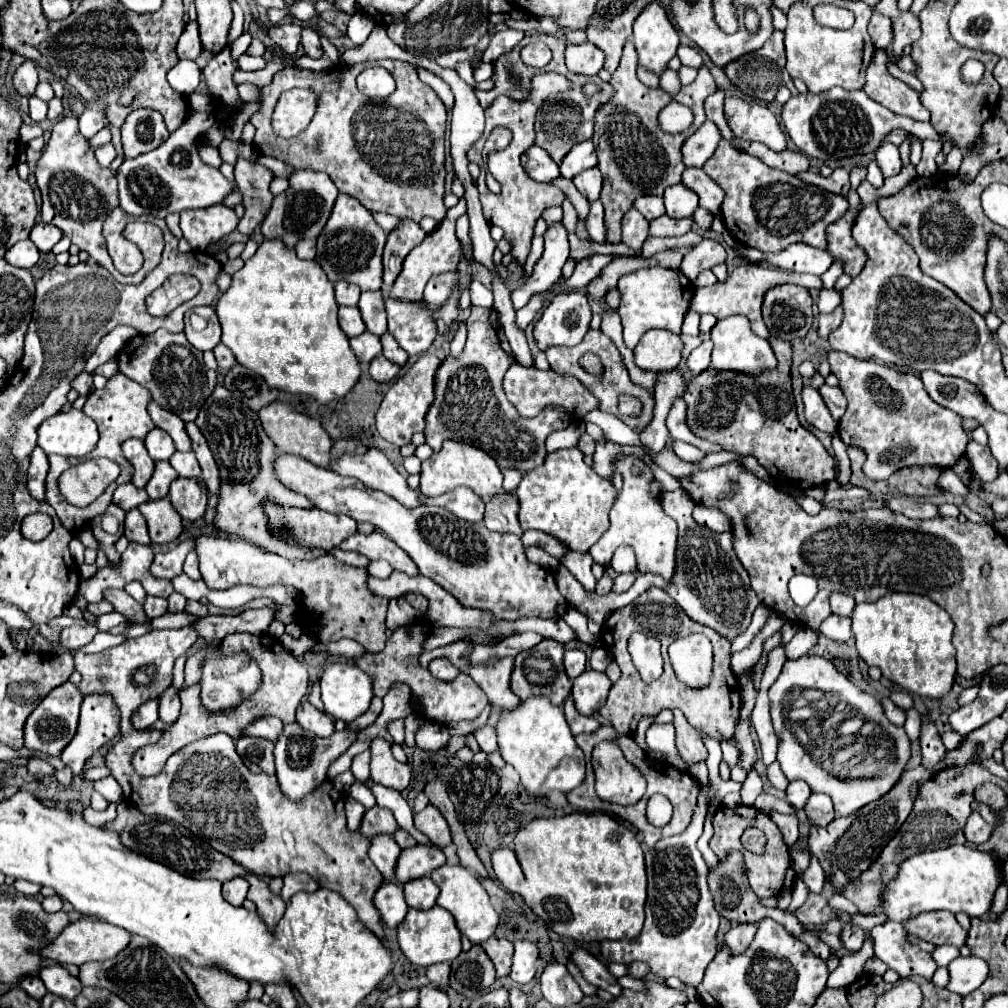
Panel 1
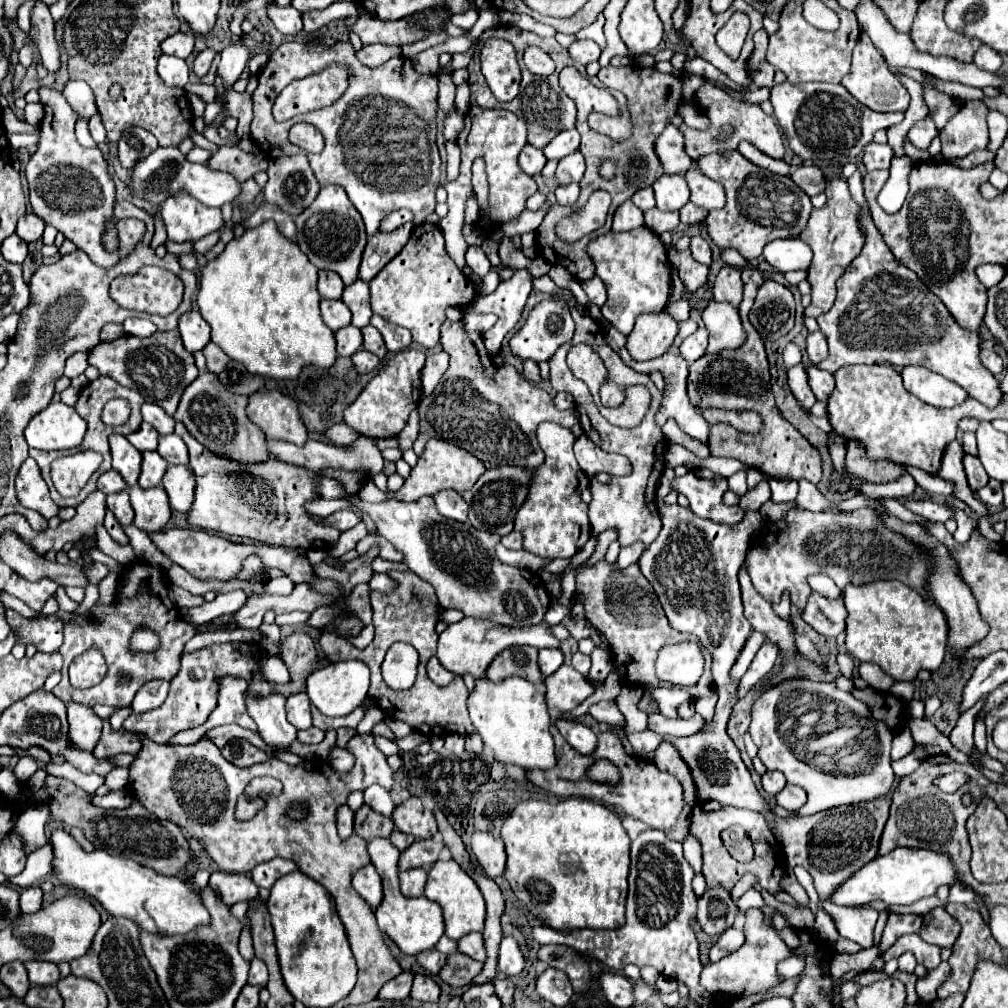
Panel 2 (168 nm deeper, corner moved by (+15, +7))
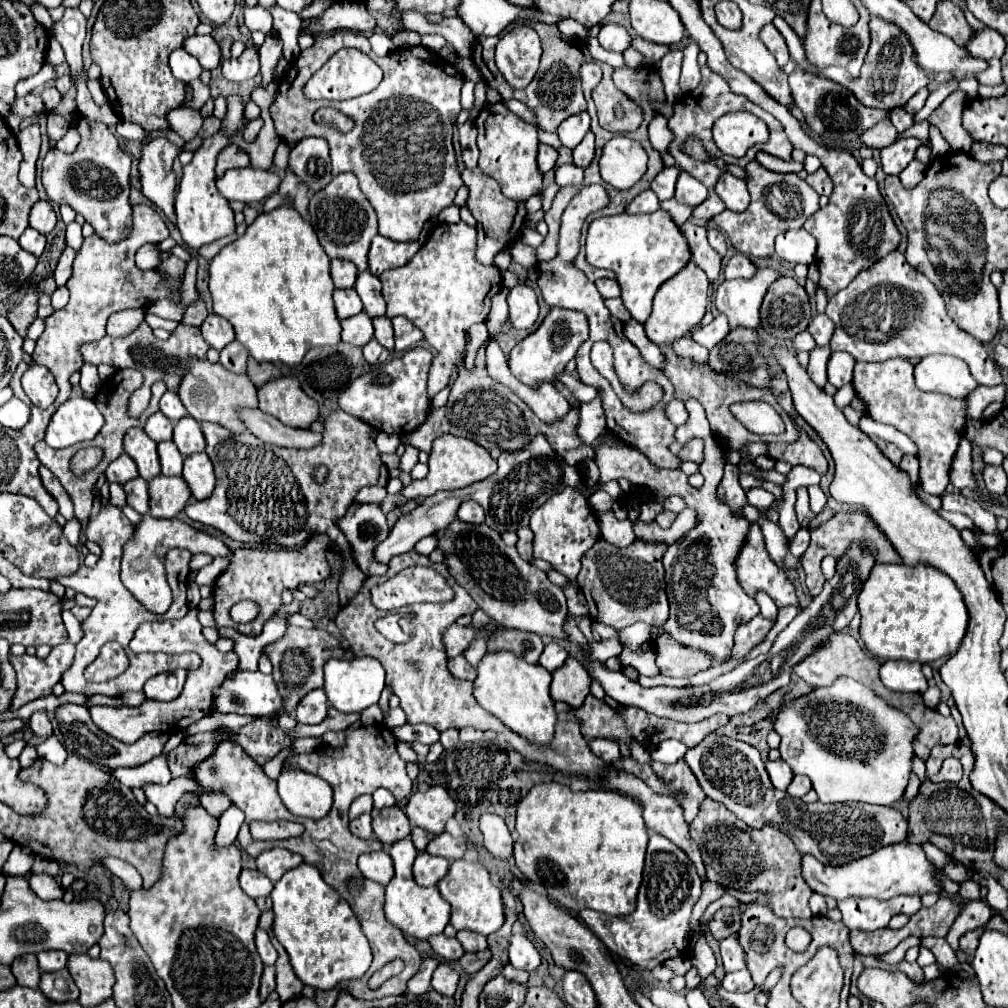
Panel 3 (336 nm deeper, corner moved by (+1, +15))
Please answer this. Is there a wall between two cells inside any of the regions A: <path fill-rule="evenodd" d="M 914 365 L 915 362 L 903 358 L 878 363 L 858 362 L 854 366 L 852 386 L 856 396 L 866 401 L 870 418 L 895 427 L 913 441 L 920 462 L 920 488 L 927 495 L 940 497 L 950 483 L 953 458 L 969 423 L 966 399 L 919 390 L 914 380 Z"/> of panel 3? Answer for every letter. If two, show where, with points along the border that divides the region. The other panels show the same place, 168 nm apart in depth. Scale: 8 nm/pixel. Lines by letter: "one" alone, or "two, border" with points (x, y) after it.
A: one

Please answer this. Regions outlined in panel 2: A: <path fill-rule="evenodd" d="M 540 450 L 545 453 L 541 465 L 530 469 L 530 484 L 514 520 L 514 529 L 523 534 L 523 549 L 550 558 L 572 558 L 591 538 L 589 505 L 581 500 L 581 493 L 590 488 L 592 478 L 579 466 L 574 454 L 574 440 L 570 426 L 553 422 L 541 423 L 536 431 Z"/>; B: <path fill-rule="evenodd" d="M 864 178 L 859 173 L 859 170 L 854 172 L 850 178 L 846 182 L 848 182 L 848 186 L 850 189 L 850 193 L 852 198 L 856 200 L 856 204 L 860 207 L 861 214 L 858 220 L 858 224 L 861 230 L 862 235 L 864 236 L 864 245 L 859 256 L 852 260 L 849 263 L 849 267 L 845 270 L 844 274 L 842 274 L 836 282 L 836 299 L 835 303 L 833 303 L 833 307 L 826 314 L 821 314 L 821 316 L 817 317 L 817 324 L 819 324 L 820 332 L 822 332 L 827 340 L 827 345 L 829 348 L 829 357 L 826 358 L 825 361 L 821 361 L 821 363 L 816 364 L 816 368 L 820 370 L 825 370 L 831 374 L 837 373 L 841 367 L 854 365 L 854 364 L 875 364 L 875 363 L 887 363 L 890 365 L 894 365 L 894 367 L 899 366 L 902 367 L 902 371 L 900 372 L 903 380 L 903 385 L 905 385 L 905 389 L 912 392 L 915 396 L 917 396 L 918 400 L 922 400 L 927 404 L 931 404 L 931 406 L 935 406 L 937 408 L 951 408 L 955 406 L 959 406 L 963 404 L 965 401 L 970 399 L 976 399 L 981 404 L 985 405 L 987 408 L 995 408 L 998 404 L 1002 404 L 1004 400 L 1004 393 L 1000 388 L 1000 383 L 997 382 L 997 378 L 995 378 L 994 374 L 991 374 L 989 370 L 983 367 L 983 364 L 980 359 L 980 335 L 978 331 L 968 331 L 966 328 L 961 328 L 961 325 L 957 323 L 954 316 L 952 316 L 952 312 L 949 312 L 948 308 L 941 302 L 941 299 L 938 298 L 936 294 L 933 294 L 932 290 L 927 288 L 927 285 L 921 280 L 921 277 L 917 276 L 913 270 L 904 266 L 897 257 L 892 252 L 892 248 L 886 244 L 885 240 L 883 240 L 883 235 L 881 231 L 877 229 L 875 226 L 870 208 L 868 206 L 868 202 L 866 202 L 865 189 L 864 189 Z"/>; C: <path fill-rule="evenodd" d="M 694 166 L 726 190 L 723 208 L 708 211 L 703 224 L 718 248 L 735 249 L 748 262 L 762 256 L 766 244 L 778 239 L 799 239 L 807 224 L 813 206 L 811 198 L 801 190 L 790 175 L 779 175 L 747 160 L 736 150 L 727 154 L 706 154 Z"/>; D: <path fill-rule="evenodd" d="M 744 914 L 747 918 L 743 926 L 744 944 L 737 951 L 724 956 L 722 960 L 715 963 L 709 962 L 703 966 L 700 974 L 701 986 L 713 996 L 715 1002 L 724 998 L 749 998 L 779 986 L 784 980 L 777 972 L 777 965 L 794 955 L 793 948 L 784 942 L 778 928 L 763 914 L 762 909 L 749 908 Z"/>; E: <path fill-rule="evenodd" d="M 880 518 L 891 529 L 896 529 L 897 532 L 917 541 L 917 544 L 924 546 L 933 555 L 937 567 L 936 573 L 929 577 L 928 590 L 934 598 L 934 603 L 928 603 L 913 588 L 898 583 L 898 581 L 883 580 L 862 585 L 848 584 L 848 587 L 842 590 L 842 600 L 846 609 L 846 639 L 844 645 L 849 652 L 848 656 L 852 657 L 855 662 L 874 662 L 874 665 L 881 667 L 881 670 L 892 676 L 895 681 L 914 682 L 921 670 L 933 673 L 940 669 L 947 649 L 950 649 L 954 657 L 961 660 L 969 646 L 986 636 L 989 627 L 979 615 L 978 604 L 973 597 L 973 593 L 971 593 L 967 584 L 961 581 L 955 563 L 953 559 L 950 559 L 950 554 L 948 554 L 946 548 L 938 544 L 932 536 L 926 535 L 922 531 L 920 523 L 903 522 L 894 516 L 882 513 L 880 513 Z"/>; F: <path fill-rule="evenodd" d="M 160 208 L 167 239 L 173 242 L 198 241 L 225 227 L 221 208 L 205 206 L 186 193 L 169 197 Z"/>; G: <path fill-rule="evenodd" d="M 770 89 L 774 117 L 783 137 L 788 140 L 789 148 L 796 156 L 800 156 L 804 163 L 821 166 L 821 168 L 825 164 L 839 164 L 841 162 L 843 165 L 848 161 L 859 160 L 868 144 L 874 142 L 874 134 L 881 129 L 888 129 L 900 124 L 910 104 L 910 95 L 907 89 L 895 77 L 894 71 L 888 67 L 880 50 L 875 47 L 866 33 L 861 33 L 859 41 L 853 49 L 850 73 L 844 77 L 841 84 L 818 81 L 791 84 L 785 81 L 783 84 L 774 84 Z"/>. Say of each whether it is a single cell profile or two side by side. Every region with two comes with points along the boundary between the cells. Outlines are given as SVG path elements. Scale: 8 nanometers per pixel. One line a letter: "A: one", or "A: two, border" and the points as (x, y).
A: one
B: two, border (902, 367), (910, 364), (921, 365), (940, 373), (944, 377), (955, 381), (969, 397)
C: one
D: one
E: two, border (934, 603), (943, 612), (946, 619), (947, 644), (949, 648)
F: one
G: two, border (840, 84), (861, 103), (872, 109), (903, 113)

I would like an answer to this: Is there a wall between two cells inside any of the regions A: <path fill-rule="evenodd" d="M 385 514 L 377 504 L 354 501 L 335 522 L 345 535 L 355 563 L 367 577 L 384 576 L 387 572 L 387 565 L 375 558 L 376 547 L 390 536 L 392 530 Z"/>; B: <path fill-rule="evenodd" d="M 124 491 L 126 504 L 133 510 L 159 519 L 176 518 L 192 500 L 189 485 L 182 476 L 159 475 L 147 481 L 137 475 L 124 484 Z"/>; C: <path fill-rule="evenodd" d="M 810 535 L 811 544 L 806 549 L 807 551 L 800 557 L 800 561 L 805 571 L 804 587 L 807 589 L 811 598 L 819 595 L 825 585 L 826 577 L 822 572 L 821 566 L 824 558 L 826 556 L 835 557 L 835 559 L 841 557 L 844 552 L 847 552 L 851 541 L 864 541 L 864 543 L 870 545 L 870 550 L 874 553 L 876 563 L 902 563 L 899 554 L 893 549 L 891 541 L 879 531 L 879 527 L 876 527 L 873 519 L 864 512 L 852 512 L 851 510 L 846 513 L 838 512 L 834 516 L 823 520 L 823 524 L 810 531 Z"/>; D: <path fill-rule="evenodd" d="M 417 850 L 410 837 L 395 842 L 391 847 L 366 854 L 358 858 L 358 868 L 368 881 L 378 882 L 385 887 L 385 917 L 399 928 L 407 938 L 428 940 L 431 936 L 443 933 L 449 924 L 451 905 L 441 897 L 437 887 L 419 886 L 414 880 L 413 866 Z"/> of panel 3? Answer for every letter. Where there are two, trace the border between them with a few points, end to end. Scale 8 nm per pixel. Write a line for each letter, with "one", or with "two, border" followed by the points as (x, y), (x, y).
A: one
B: two, border (148, 481), (148, 497), (148, 512)
C: one
D: two, border (387, 848), (386, 850), (392, 860), (393, 874), (383, 886)

